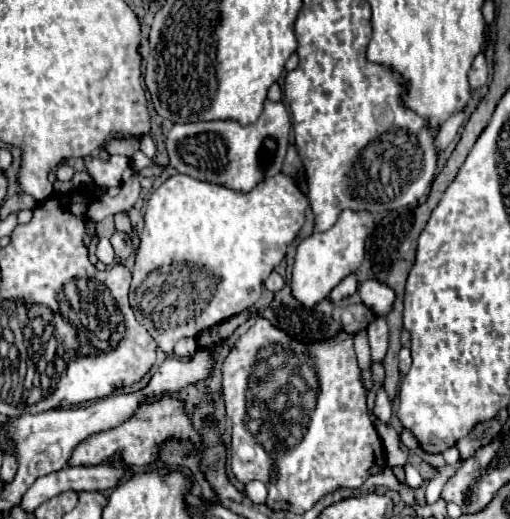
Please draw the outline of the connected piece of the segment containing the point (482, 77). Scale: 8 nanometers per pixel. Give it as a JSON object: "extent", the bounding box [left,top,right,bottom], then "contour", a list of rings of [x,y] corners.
{"extent":[469,53,489,89],"contour":[[[479,53],[473,61],[473,67],[469,71],[469,85],[471,89],[479,89],[487,83],[487,75],[489,75],[489,69],[487,69],[487,61],[485,61],[485,55]]]}

